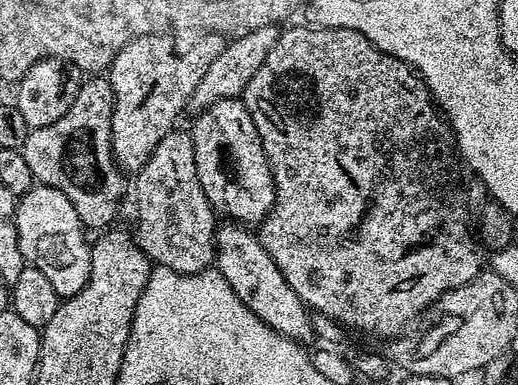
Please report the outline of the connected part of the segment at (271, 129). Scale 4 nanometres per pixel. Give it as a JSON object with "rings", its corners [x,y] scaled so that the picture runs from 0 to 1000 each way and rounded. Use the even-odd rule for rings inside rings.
{"rings":[[[583,65],[585,70],[562,70],[556,81],[548,78],[541,88],[539,104],[527,117],[527,127],[519,127],[519,148],[512,148],[512,158],[504,169],[504,179],[496,179],[496,190],[488,190],[488,210],[481,210],[481,221],[469,234],[465,249],[469,268],[477,278],[481,304],[488,304],[488,325],[500,348],[504,377],[515,400],[515,416],[523,431],[527,449],[527,470],[531,473],[531,530],[523,535],[523,548],[508,566],[506,579],[496,590],[496,618],[504,639],[515,652],[519,668],[527,673],[535,688],[535,699],[542,704],[550,719],[550,730],[558,735],[573,771],[581,771],[581,782],[593,790],[602,810],[614,813],[618,821],[631,821],[645,831],[664,852],[687,849],[693,860],[710,860],[712,868],[724,870],[755,870],[747,875],[763,875],[772,868],[770,857],[792,834],[793,826],[815,821],[832,790],[859,764],[861,756],[882,751],[890,740],[898,740],[905,730],[913,730],[929,712],[925,694],[927,644],[921,639],[919,613],[902,592],[902,527],[894,519],[894,496],[886,488],[886,465],[878,457],[878,413],[882,423],[882,374],[878,369],[878,345],[871,338],[869,319],[855,306],[849,281],[832,252],[832,239],[819,221],[817,208],[770,153],[763,153],[757,143],[745,143],[741,132],[730,132],[722,117],[703,96],[697,86],[689,86],[681,75],[658,75],[656,70],[612,70],[606,65]]]}

